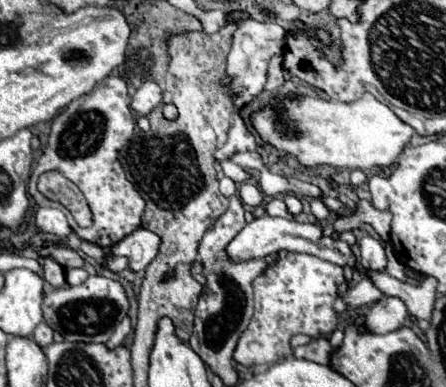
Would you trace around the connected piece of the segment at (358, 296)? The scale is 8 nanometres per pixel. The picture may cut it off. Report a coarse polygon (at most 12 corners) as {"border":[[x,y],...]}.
{"border":[[349,287],[341,297],[349,307],[381,299],[377,287]]}

